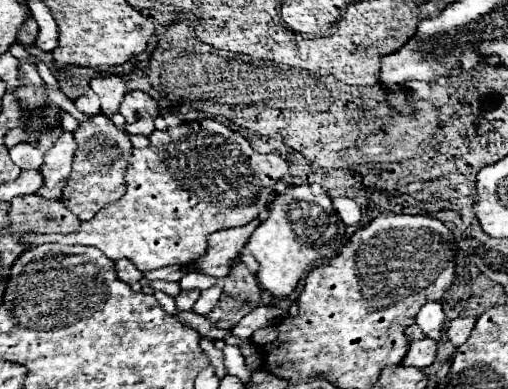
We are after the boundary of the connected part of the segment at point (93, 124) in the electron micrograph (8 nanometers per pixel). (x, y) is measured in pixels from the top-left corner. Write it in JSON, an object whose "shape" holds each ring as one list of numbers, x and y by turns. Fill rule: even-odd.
{"shape":[[103,113,91,117,89,121,79,123,79,129,73,133,77,141,77,153,73,157,73,171,63,189,63,205,77,215,81,221,95,217,103,205,119,201,125,193,125,169,131,157,131,143,123,131,119,131,111,119]]}

